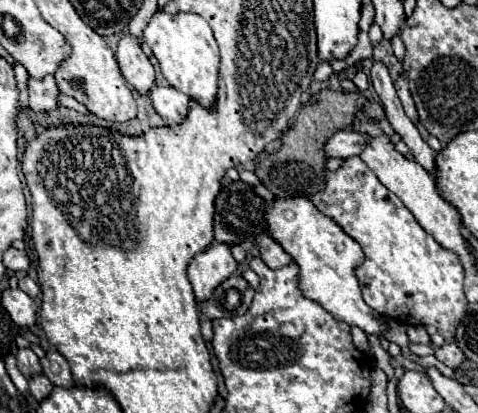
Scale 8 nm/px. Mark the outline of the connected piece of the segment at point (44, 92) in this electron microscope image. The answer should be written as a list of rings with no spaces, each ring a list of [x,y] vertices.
[[[45,77],[41,81],[29,79],[29,99],[31,99],[31,109],[35,113],[49,113],[49,111],[57,109],[59,107],[59,101],[57,101],[59,93],[61,91],[59,91],[53,77]]]

